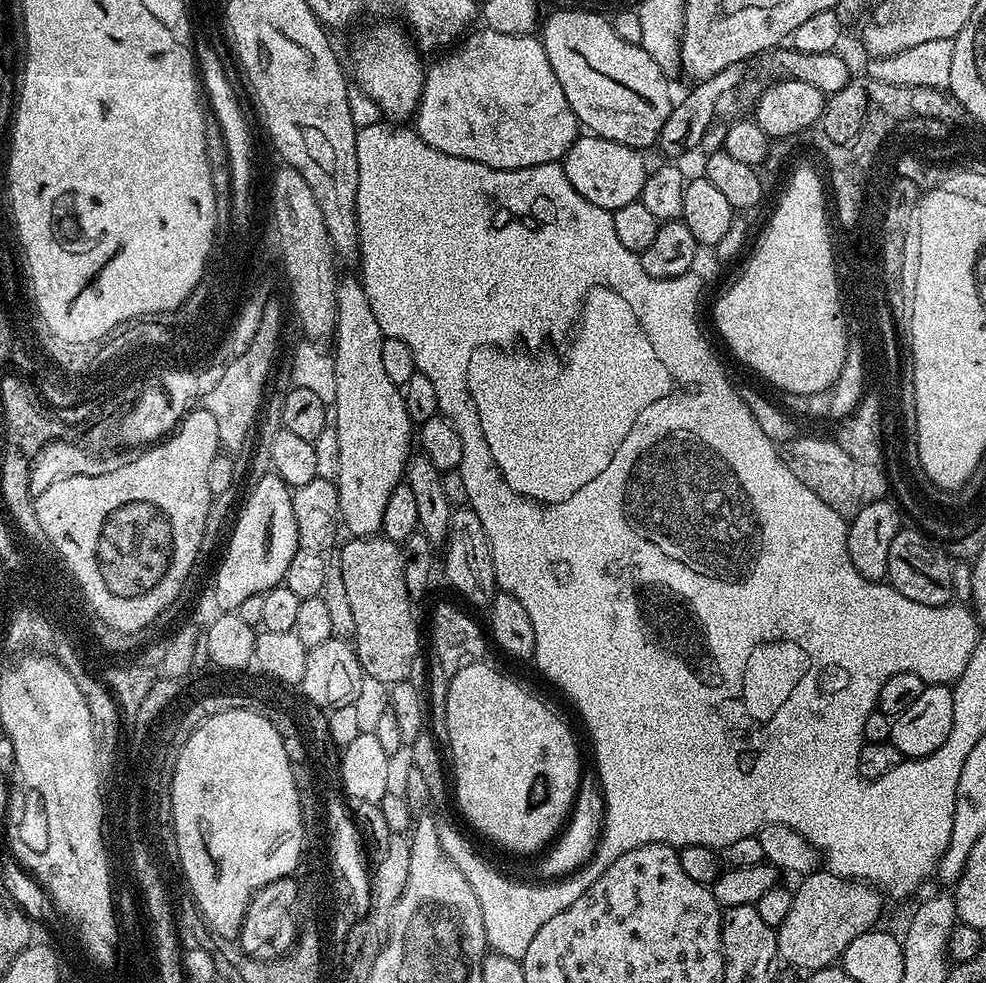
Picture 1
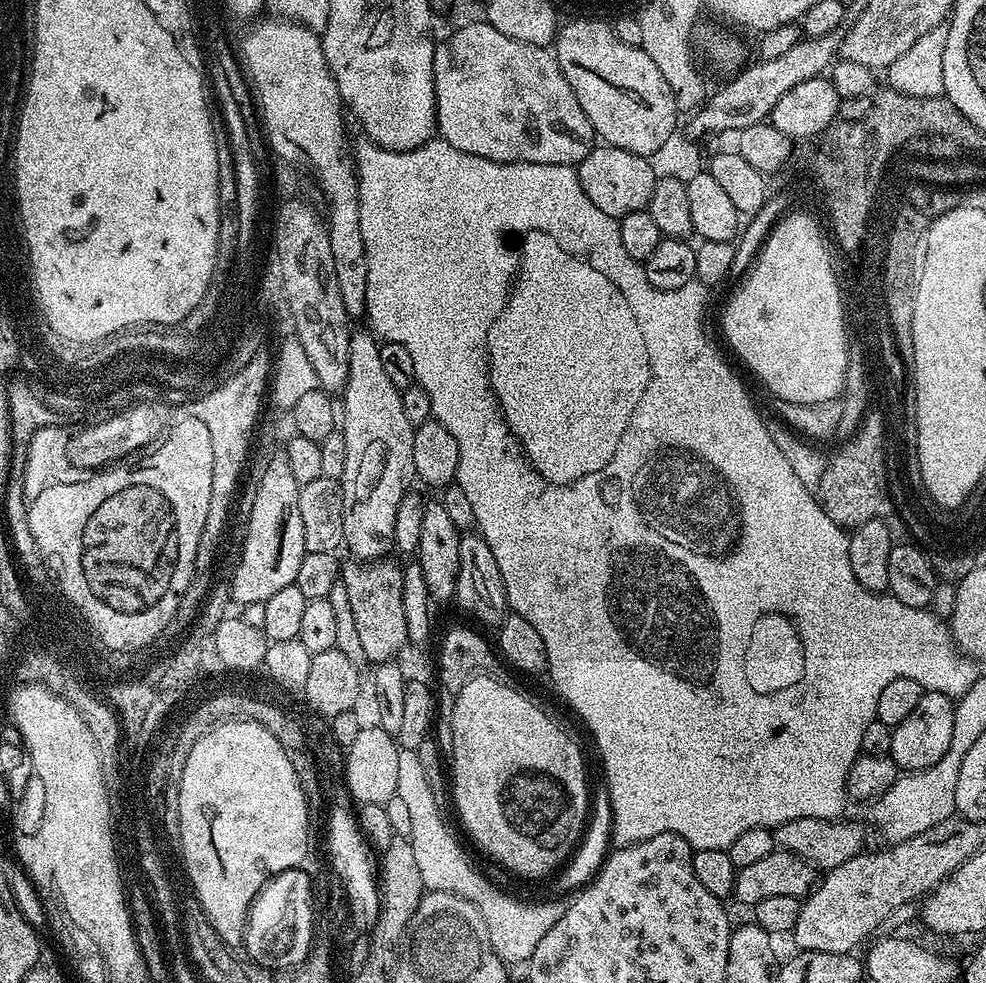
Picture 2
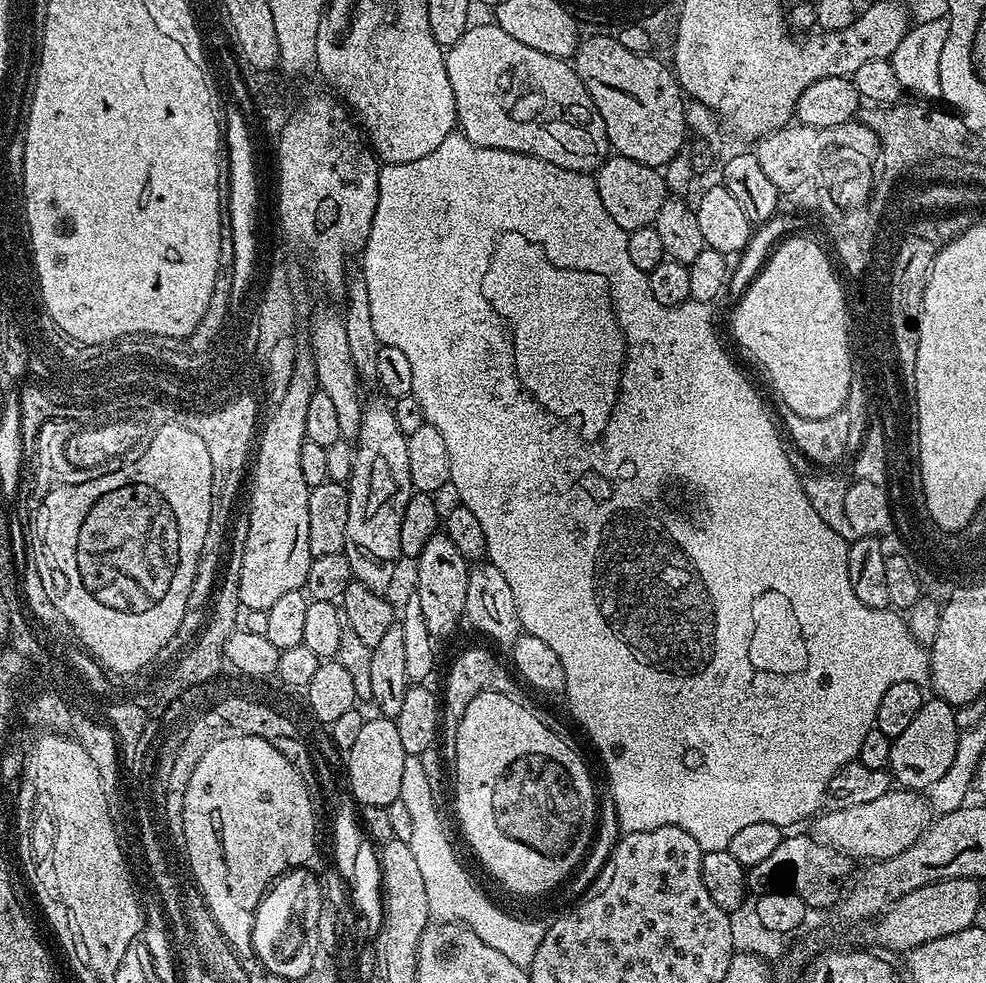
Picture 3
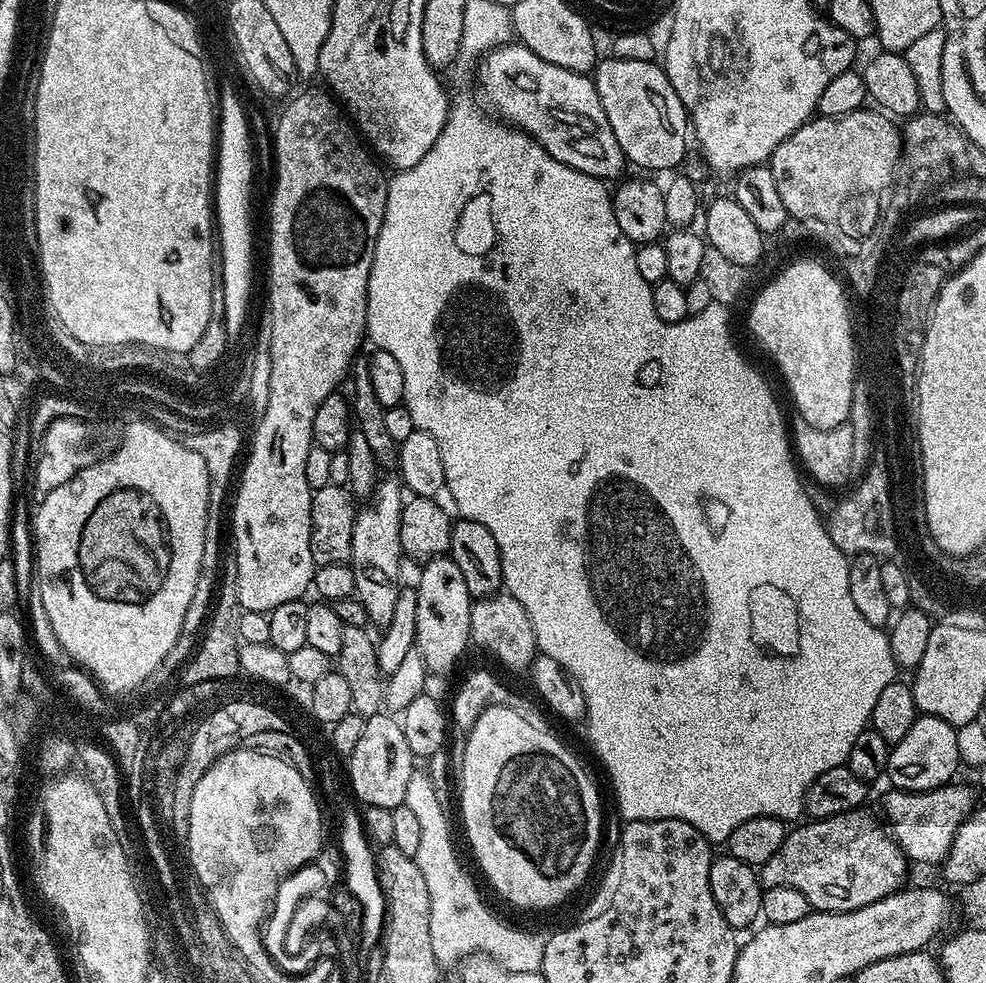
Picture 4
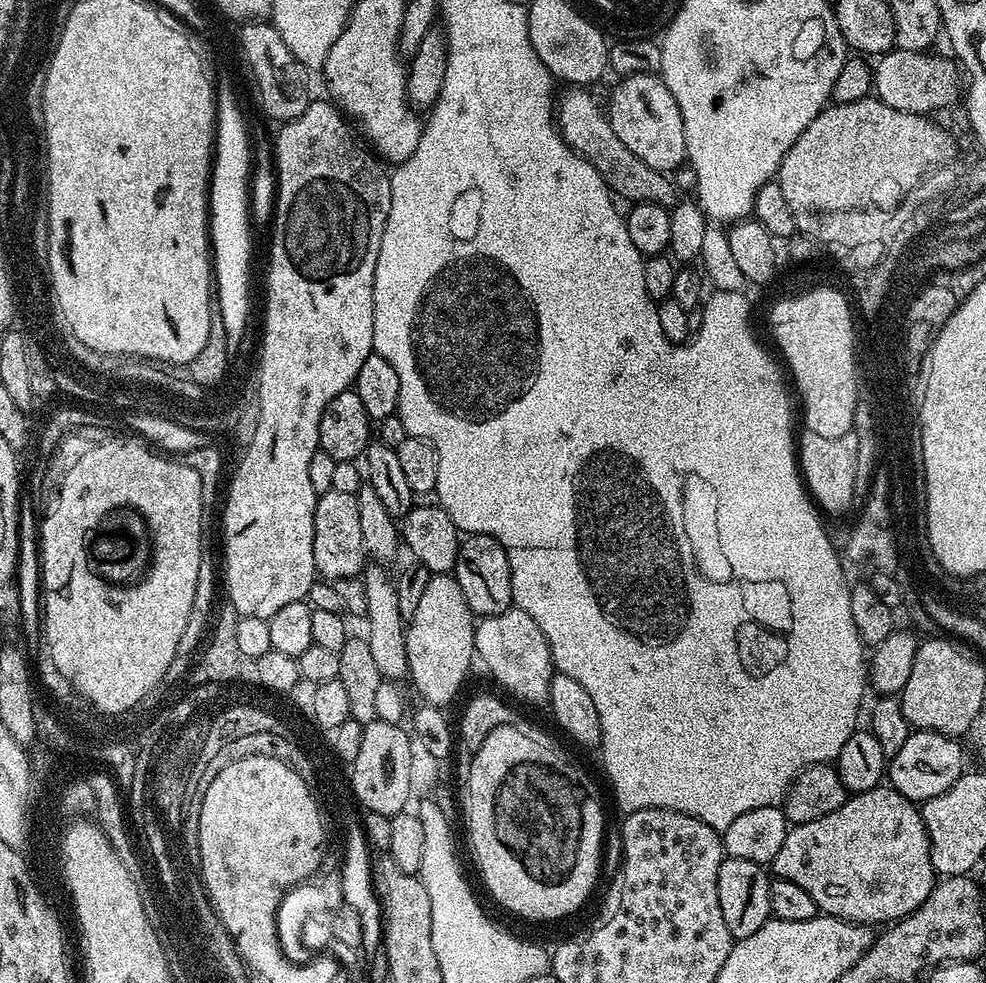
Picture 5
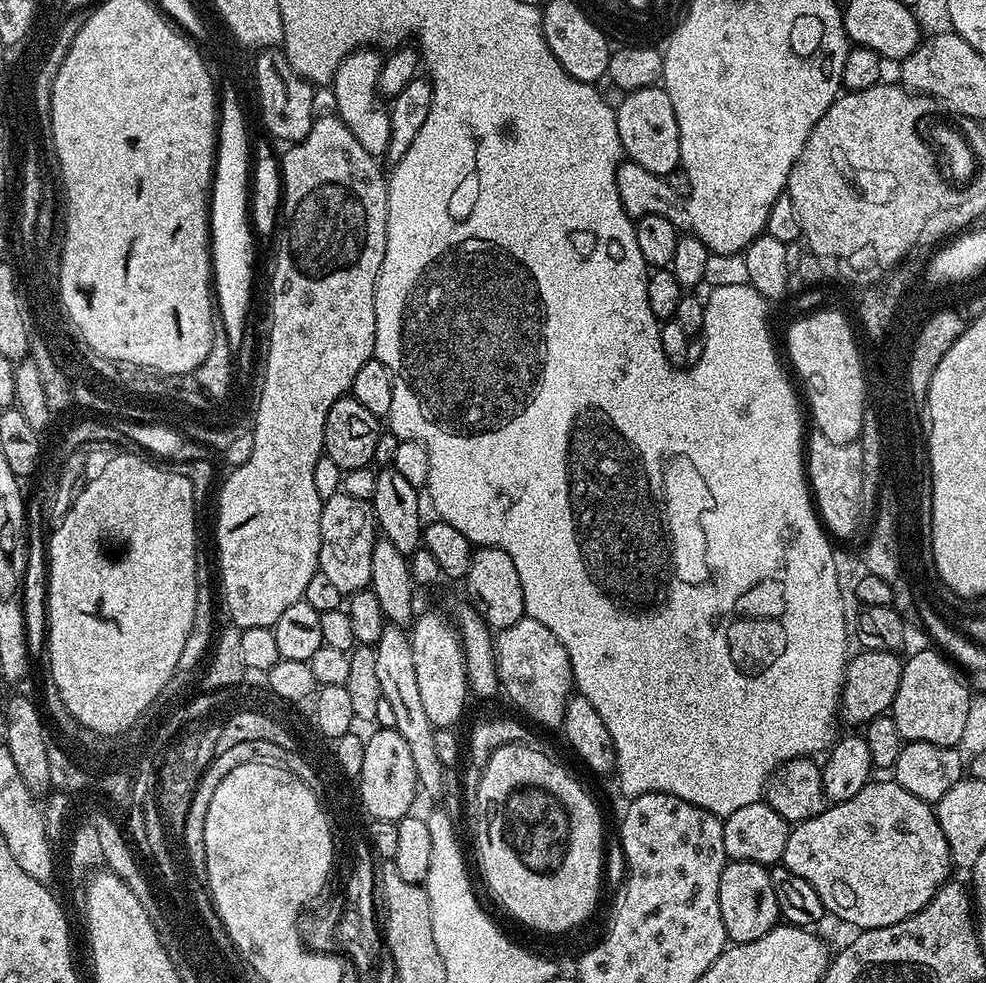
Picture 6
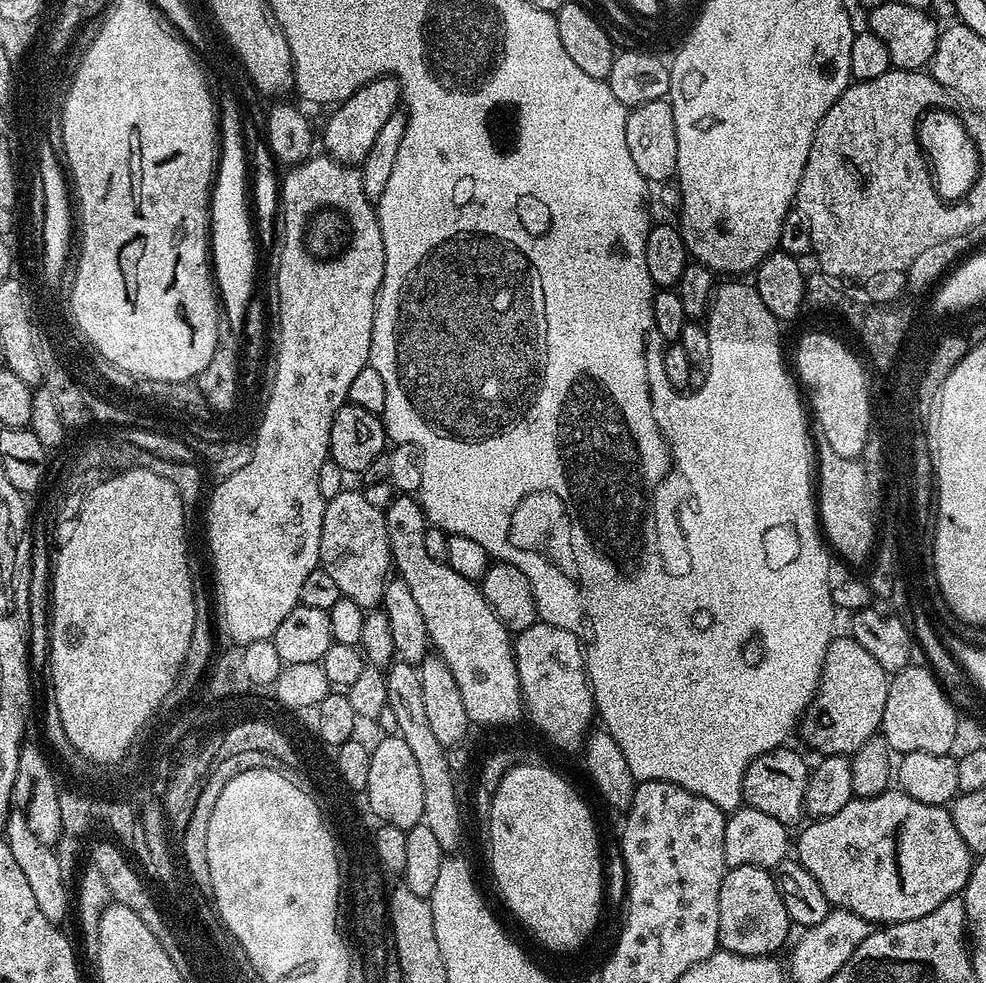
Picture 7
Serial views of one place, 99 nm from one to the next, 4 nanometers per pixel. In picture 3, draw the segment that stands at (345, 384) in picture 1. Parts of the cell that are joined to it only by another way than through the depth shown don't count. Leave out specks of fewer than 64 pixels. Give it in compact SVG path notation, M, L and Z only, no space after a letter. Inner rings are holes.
M387 399L368 400L364 405L362 426L354 441L354 470L347 482L348 509L346 510L346 542L344 557L350 562L355 583L365 584L370 590L387 593L396 576L396 560L401 559L402 514L406 514L406 502L414 491L410 482L410 457L406 454L408 437L398 430L394 422L394 410Z

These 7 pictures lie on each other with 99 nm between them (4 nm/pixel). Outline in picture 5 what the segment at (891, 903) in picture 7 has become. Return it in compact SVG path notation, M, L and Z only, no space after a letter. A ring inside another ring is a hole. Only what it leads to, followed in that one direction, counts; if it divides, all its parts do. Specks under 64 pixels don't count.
M891 786L849 795L848 801L838 806L838 810L826 814L826 818L789 827L786 842L782 842L778 854L774 854L770 872L773 877L798 882L798 886L814 898L821 913L849 920L851 924L869 926L884 926L918 910L938 883L919 807Z

